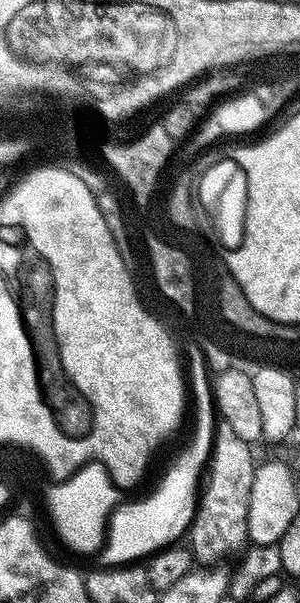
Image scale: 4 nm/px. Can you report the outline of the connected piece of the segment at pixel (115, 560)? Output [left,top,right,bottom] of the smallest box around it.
[100,366,216,568]

